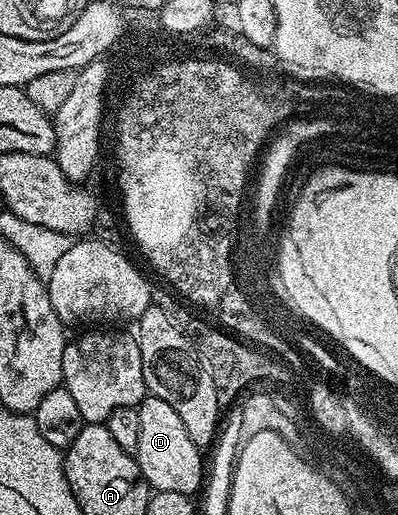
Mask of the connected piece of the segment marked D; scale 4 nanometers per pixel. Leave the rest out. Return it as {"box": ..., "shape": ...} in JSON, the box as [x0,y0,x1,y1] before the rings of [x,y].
{"box":[134,396,206,497],"shape":[[[145,396],[138,406],[138,420],[138,447],[134,456],[149,490],[157,493],[178,491],[178,495],[187,497],[199,494],[206,481],[206,457],[194,439],[190,439],[174,407],[163,399]]]}

